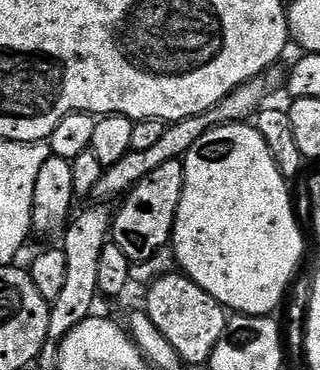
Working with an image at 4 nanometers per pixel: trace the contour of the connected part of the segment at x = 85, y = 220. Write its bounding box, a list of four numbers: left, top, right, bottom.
[48,204,112,344]

